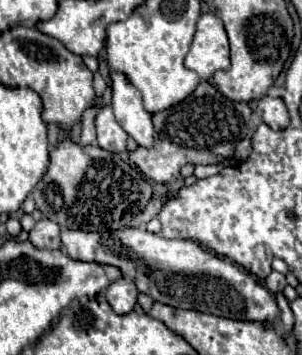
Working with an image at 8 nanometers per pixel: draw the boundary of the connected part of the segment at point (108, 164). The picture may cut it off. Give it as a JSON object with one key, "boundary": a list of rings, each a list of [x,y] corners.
{"boundary":[[[65,139],[51,149],[51,165],[33,189],[33,199],[43,217],[59,223],[61,229],[103,233],[131,227],[131,217],[141,213],[153,199],[153,187],[121,155],[93,145],[79,147]]]}

